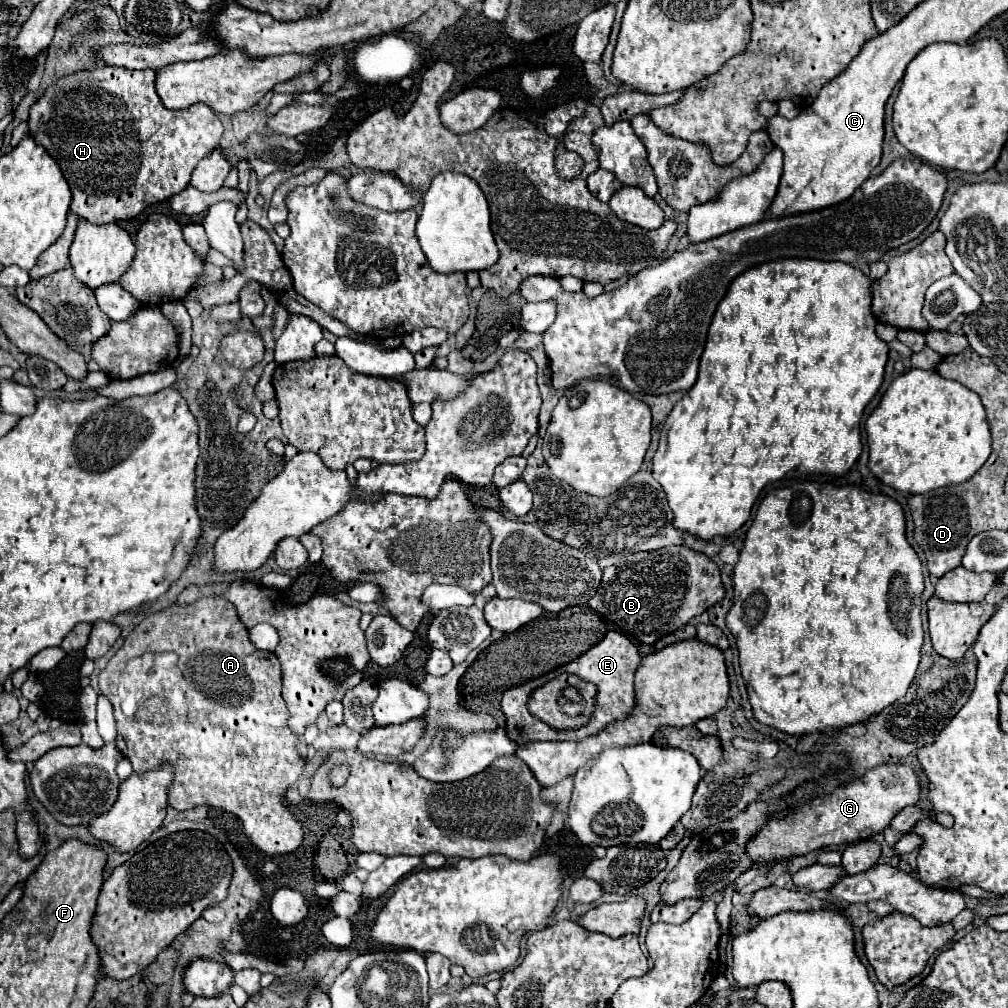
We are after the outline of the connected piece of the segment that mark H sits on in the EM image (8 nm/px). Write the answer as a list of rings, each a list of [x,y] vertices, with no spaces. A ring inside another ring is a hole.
[[[106,66],[76,72],[48,86],[44,96],[30,108],[28,134],[58,162],[72,190],[70,210],[92,224],[132,220],[146,206],[182,192],[196,164],[220,144],[224,128],[216,114],[206,104],[194,104],[186,110],[164,108],[154,88],[154,76],[154,70]]]

